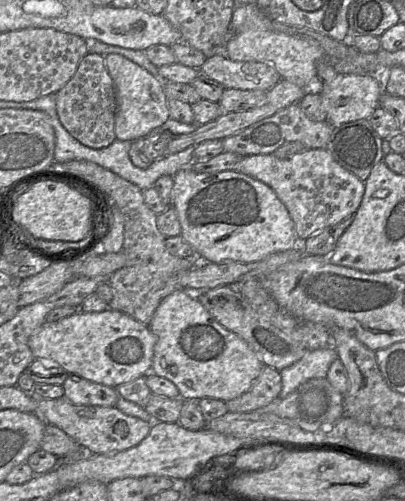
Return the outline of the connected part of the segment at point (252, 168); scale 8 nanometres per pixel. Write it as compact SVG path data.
M326 148L306 149L286 159L278 159L272 154L244 156L236 171L266 184L275 192L294 222L297 237L303 240L349 216L354 216L365 191L365 183L341 166Z

